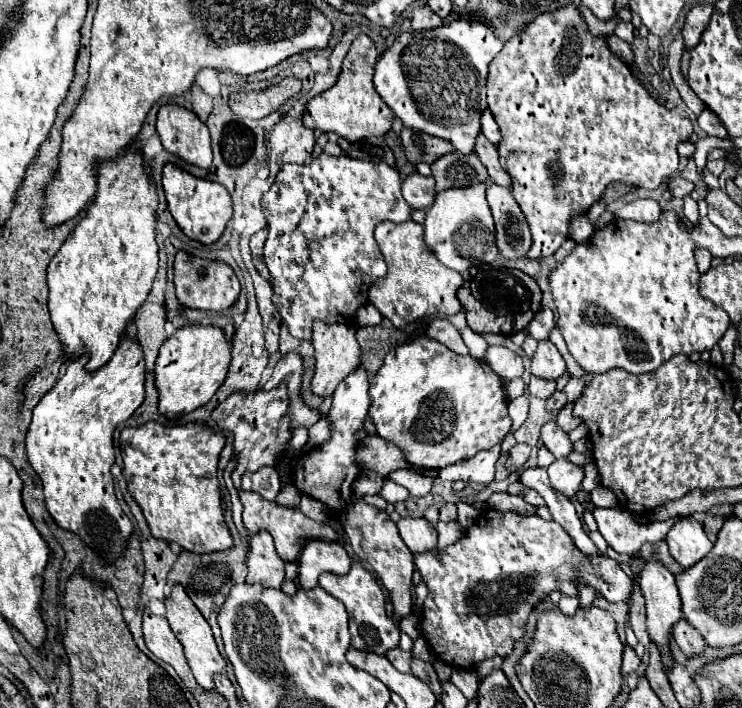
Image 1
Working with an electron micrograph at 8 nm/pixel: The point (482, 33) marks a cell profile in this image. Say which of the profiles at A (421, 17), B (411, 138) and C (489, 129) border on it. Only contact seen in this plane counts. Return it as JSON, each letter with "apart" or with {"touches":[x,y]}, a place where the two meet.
{"A":{"touches":[427,29]},"B":{"touches":[431,134]},"C":{"touches":[480,119]}}

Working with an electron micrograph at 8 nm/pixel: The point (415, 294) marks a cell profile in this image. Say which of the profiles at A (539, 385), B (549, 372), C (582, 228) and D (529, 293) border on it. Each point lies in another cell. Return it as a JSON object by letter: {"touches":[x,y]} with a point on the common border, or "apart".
{"A":"apart","B":"apart","C":"apart","D":{"touches":[457,296]}}

